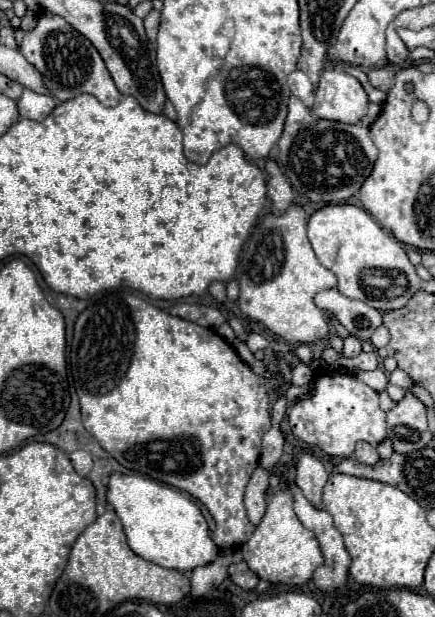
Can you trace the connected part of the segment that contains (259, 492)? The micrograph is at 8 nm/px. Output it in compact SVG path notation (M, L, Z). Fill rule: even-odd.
M257 467L251 475L251 481L245 489L245 509L249 515L249 521L253 525L257 525L263 515L265 515L265 491L269 487L269 471L265 471L263 467Z

